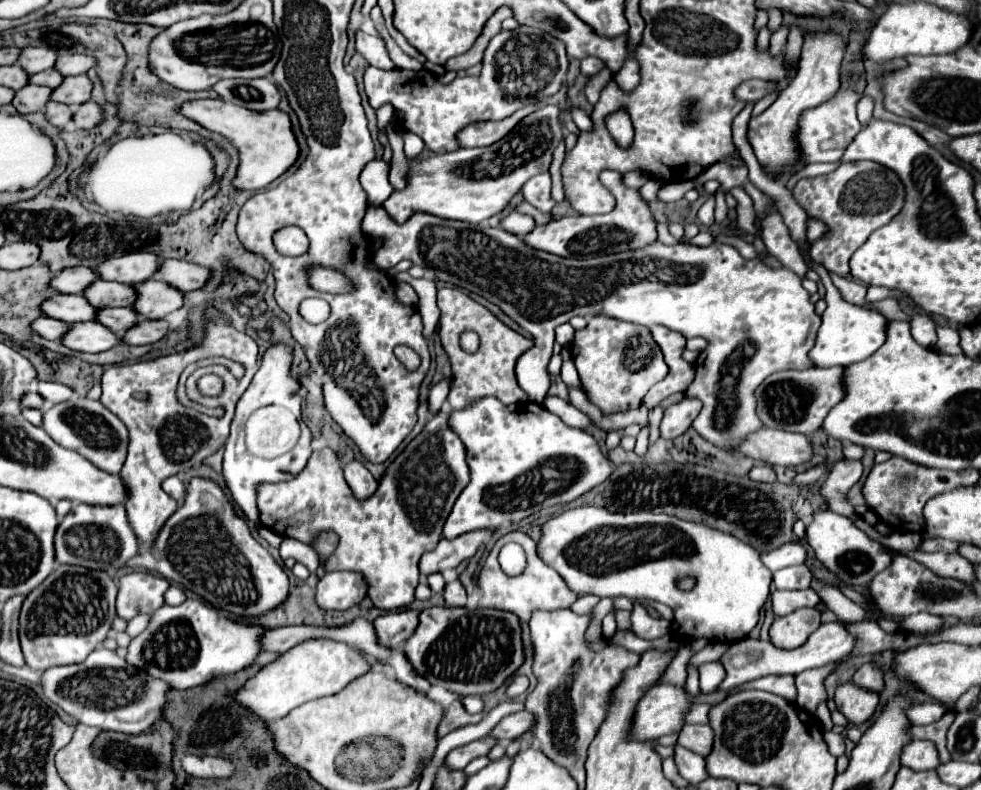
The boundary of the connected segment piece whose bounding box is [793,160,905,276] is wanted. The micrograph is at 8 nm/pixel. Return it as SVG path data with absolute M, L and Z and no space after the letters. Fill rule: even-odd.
M869 160L841 162L831 174L801 178L793 188L793 196L809 216L823 220L829 226L829 232L821 240L813 242L809 254L817 264L839 276L849 276L849 260L853 252L865 244L877 228L891 222L905 202L905 190L899 176ZM859 174L867 174L867 178L857 178Z

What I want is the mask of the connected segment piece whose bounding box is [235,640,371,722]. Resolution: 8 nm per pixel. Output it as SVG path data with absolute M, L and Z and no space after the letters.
M307 640L291 650L287 650L279 660L267 664L251 678L237 694L235 700L241 706L247 706L261 720L273 722L287 716L293 708L317 700L323 696L331 696L345 686L349 686L355 678L361 678L371 670L371 664L365 656L353 650L349 644L333 642L333 640Z

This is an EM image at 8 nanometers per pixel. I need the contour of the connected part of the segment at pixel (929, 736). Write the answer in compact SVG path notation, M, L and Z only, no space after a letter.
M933 722L927 726L911 726L911 736L915 740L931 740L935 742L937 750L939 750L940 762L950 761L950 753L946 748L947 728L951 726L951 722Z

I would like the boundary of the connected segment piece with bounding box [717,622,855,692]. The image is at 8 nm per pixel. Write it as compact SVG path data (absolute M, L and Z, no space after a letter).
M827 622L827 624L821 624L809 638L803 646L795 648L795 650L781 650L781 648L775 648L771 642L765 642L765 640L753 640L753 638L745 638L745 640L739 640L739 642L733 642L727 652L721 656L721 664L727 672L725 680L719 684L717 692L725 692L729 688L735 688L735 686L741 686L745 682L751 682L751 680L757 680L757 678L763 678L763 676L785 676L785 674L791 674L791 676L797 676L801 674L803 670L809 670L809 668L819 668L819 666L825 666L829 662L835 662L835 660L841 660L845 658L855 646L855 638L851 634L847 634L845 626L839 624L839 622Z

